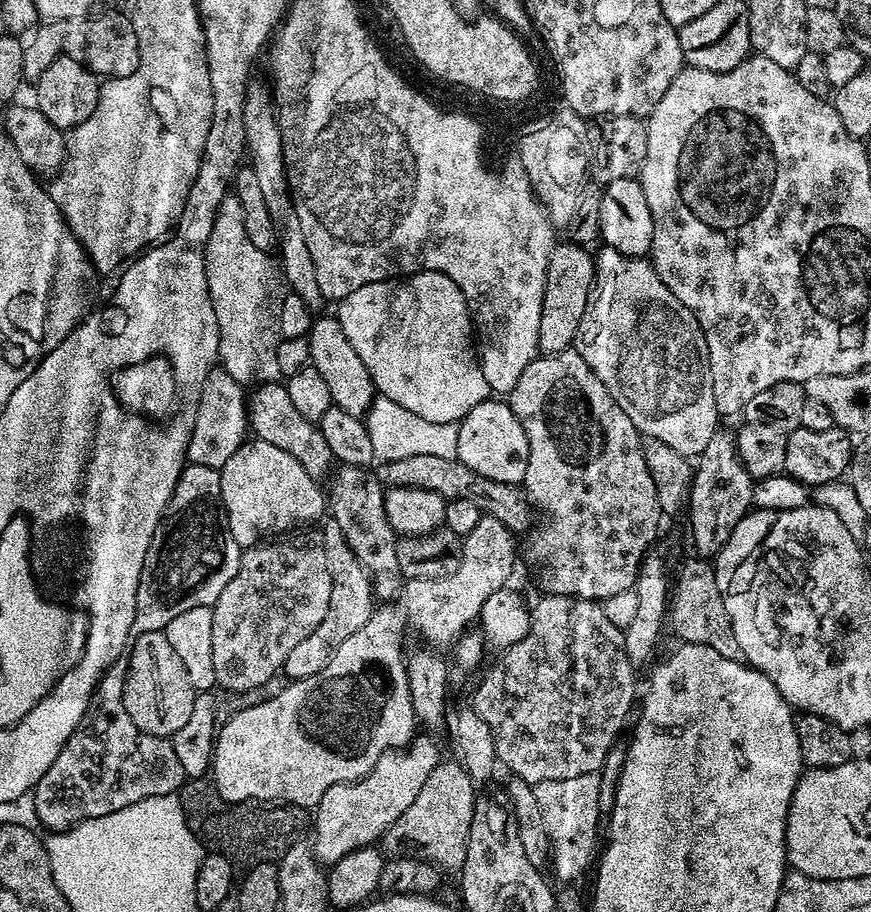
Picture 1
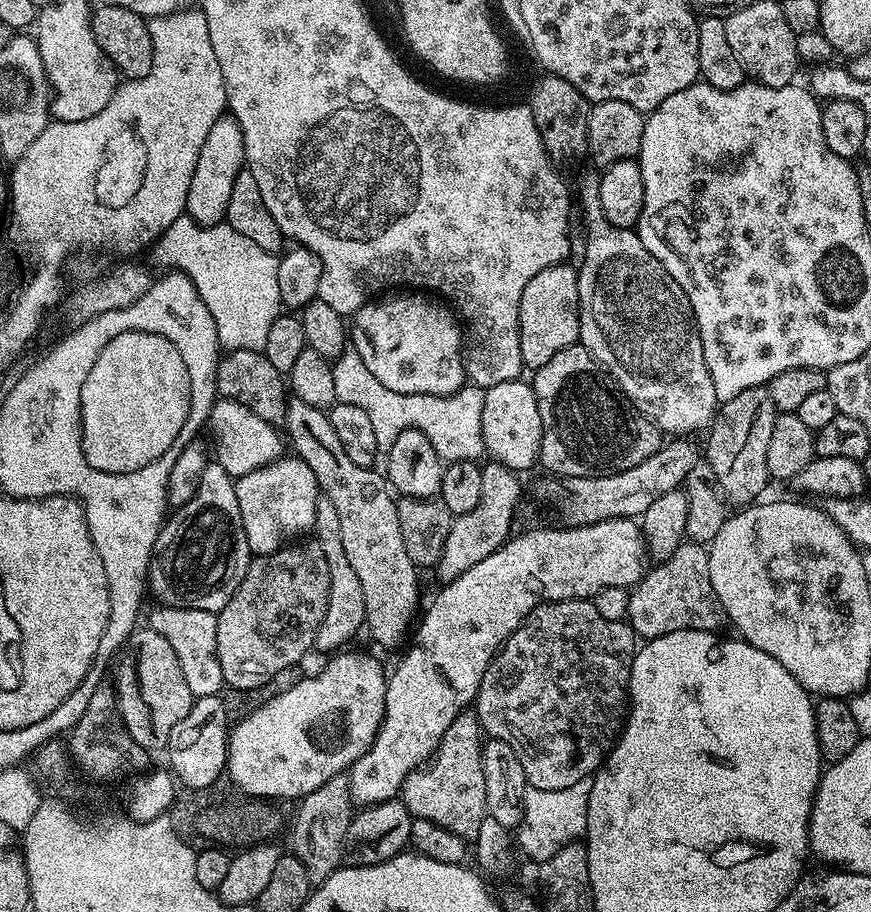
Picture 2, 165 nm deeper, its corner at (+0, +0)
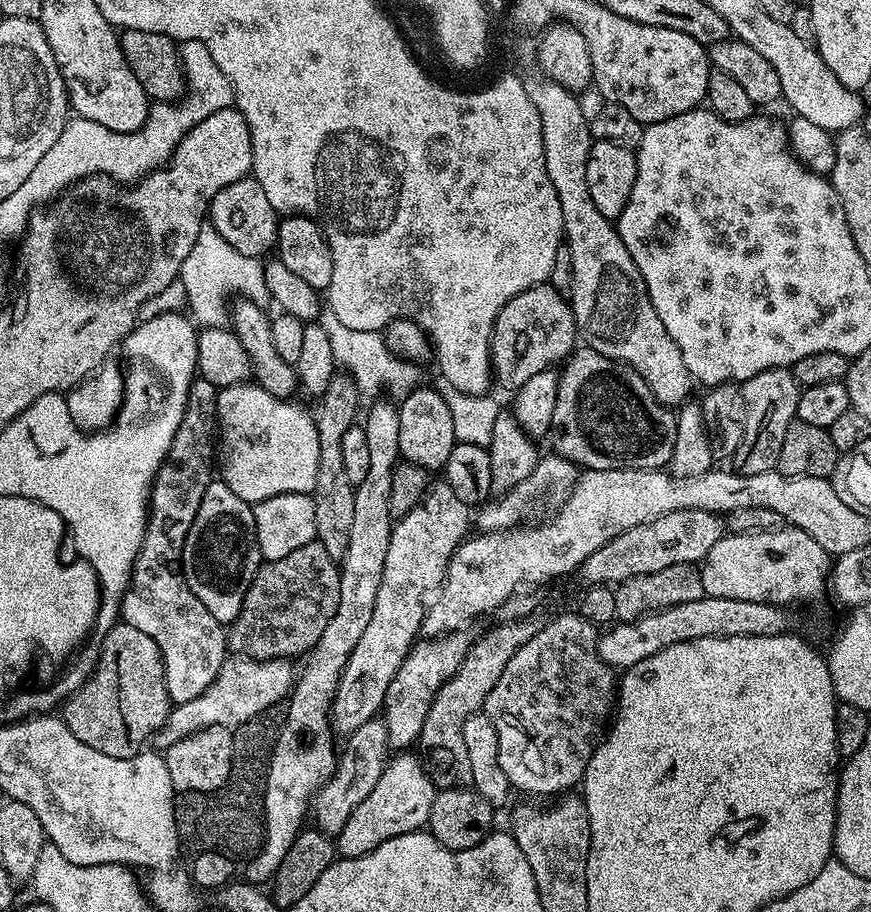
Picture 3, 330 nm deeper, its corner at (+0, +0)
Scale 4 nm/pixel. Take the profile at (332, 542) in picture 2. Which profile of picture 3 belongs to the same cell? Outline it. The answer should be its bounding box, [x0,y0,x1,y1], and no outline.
[310,374,362,562]

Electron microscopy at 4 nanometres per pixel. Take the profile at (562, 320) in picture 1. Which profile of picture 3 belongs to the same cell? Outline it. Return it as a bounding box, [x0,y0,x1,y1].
[492,282,578,390]

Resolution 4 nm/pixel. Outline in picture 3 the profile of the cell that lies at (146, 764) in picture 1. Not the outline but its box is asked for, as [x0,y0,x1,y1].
[182,478,262,626]

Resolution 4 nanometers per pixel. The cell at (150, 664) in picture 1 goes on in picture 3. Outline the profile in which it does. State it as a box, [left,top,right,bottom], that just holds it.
[62,622,173,758]

